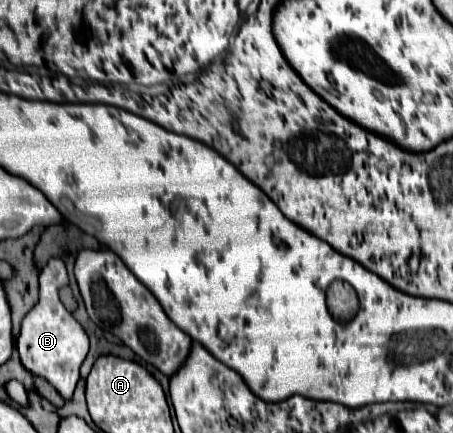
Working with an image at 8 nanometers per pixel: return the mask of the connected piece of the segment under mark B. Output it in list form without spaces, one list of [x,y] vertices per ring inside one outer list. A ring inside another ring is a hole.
[[[50,258],[40,270],[40,300],[24,316],[20,334],[16,338],[16,350],[28,372],[48,380],[62,398],[72,398],[76,382],[80,380],[80,364],[88,354],[88,336],[84,328],[72,318],[58,298],[58,290],[68,284],[68,272],[62,258]]]

